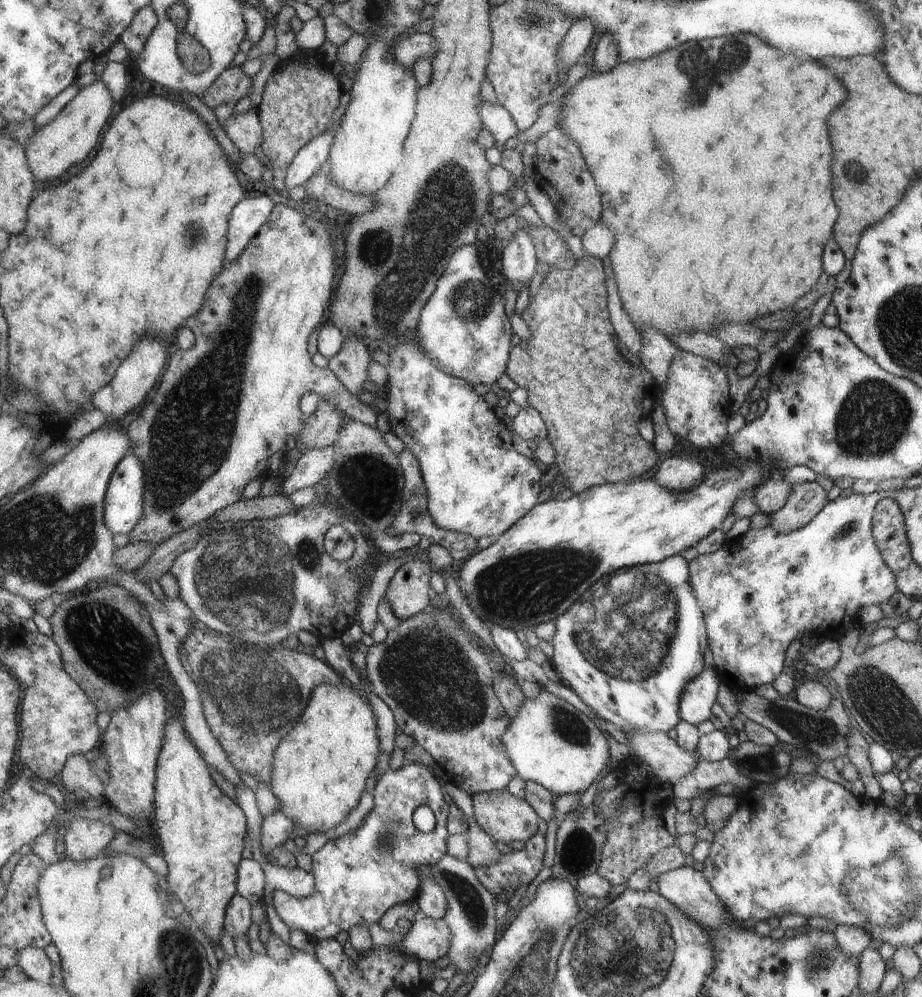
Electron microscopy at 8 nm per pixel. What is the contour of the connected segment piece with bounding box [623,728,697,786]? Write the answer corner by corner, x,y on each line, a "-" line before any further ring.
635,728
623,730
625,746
637,762
649,766
657,780
663,780
665,786
673,786
689,770
695,768
697,760
691,752
685,752
671,734
663,732
641,732

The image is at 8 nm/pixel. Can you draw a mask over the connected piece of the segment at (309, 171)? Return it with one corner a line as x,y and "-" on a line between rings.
339,124
331,130
327,130
323,136
315,138
311,144
307,144
299,156
295,158
295,162
291,164
291,168
287,170
287,190
295,188
295,186
305,186
313,174
325,166
329,162
329,156
331,156
331,148
333,148
333,142
335,142
335,136
339,132

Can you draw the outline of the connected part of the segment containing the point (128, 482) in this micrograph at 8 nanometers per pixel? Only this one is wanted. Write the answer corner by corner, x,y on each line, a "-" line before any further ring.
129,454
111,480
107,492
107,524
115,534
131,534
143,520
147,500
147,468
137,454

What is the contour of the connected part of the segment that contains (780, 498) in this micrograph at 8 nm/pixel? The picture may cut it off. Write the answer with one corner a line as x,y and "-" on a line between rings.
767,478
763,486
759,486
751,498
753,502
759,506
759,512
763,514
775,514
779,508
785,506
787,498
791,496
791,490
793,490
793,484
785,482
785,480
779,480
779,478

